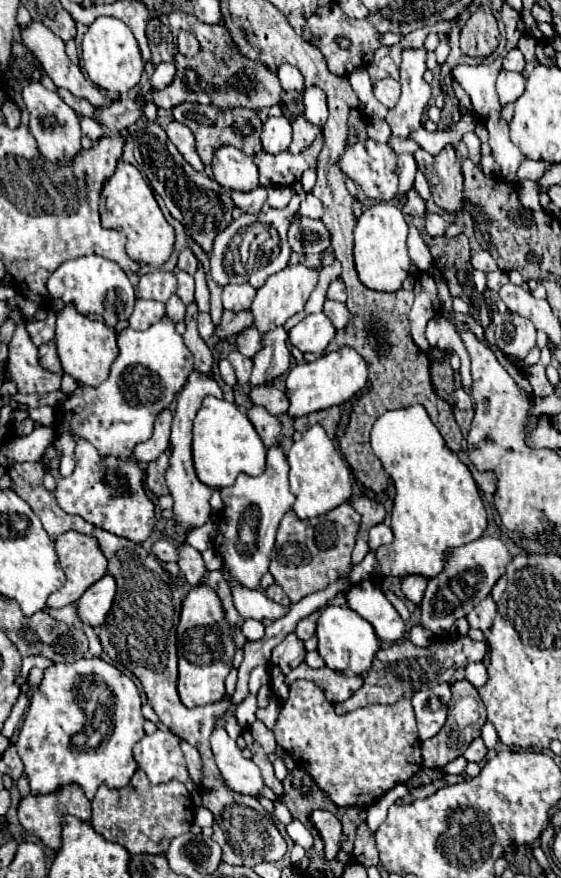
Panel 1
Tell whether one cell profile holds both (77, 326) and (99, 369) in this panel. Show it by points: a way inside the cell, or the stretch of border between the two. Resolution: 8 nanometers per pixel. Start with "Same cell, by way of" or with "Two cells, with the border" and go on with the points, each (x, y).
Same cell, by way of (82, 356)

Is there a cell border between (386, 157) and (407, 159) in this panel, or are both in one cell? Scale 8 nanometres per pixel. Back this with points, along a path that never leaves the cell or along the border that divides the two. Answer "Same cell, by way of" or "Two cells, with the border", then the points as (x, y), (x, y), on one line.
Two cells, with the border (396, 199), (398, 195), (399, 184), (399, 176), (396, 172), (398, 155)

